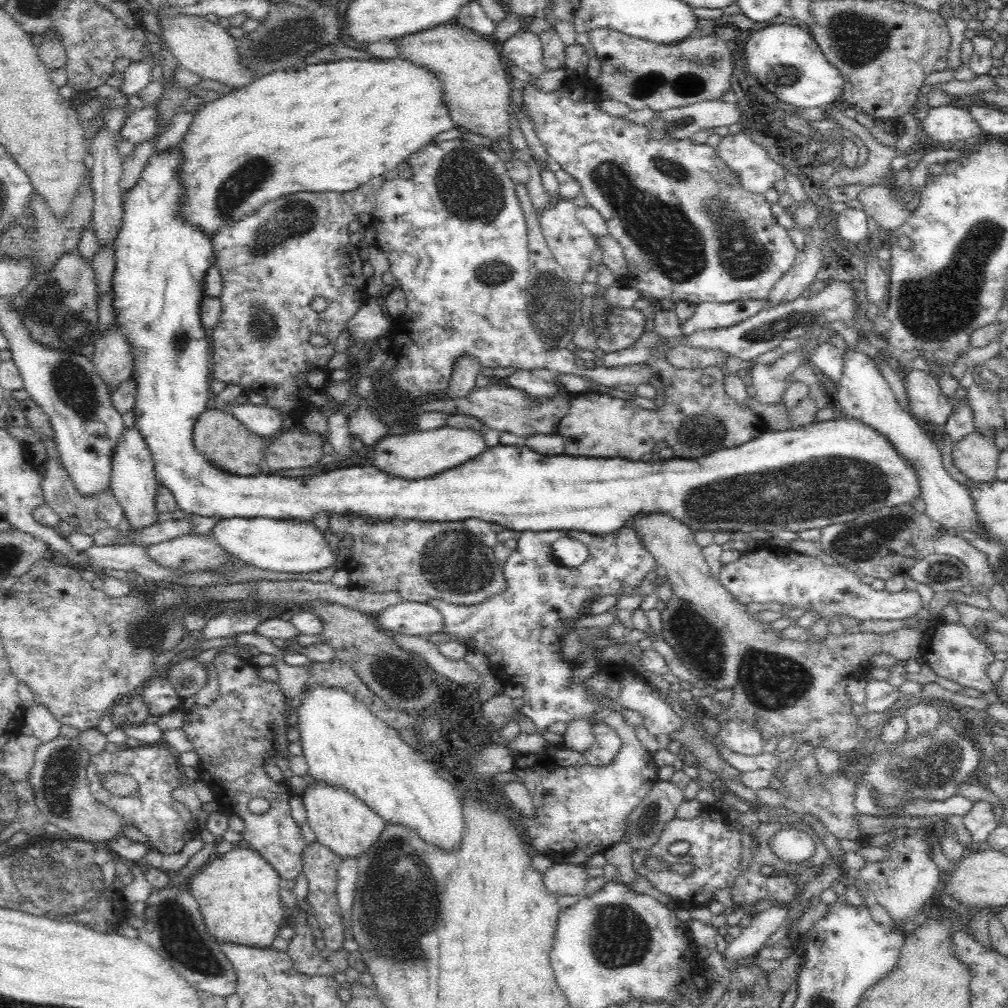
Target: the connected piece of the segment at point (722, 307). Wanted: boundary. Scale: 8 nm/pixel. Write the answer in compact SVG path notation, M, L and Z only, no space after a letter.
M766 299L762 300L733 300L727 303L700 303L686 322L681 324L681 332L689 336L697 330L713 328L728 328L738 324L748 317L758 314L766 306Z

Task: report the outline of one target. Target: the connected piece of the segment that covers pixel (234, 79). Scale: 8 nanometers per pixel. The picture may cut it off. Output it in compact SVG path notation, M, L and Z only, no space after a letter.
M161 15L158 17L158 22L163 40L180 67L197 74L202 79L222 82L232 90L246 86L255 79L254 73L240 61L236 40L228 29L211 23L204 17L194 15L176 17Z

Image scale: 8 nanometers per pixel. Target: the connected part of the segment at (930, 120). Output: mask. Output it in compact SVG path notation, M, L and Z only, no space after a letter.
M952 105L929 108L923 120L923 130L934 142L963 142L970 136L978 136L982 127L972 118L970 111Z

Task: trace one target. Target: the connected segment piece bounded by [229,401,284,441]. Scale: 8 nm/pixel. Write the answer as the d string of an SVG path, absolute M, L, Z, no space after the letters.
M252 403L229 404L229 412L254 434L269 440L282 429L283 421L280 413L268 405L254 405Z

